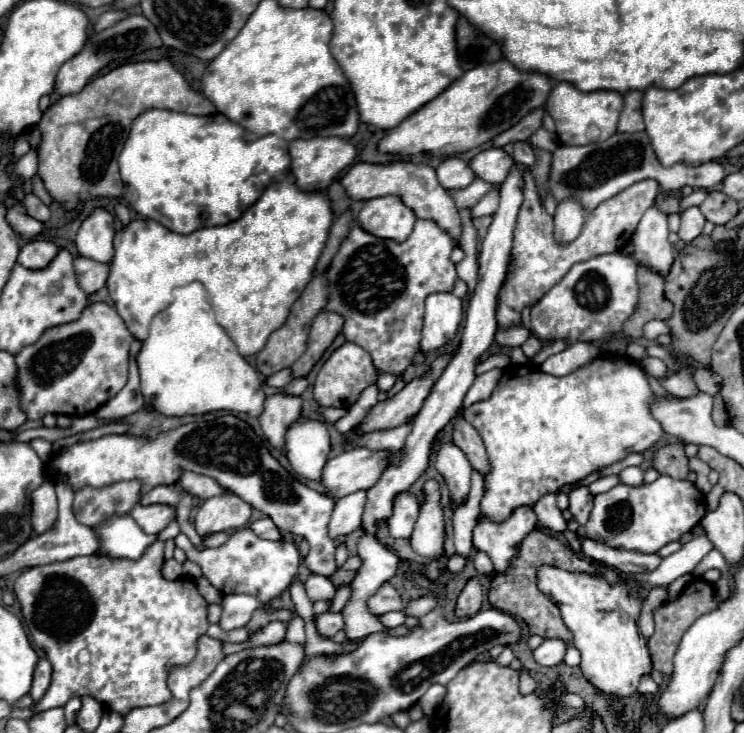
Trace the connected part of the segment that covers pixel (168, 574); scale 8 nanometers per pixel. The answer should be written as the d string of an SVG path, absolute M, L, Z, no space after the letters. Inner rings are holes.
M168 559L162 567L162 575L166 579L180 579L182 577L182 565L176 559Z

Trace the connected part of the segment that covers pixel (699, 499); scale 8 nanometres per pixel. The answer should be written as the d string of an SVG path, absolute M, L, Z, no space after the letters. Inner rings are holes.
M660 475L654 483L644 483L638 487L630 485L616 485L618 489L610 489L606 493L600 493L594 497L594 509L590 513L590 519L586 523L586 535L596 537L614 549L628 549L644 554L656 553L660 547L664 547L670 541L678 541L684 533L692 531L692 527L698 525L698 521L706 513L706 501L704 495L690 483L690 481L676 481L668 475Z

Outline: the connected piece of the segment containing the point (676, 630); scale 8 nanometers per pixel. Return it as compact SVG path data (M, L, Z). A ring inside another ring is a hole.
M694 577L694 581L690 581L686 585L686 589L680 593L680 597L674 603L664 603L662 607L658 607L654 611L654 621L656 621L656 631L650 637L648 649L650 649L650 657L652 657L652 667L664 675L672 673L672 657L678 649L678 643L682 639L682 635L686 633L686 629L704 613L716 609L718 601L714 599L714 587L710 583L706 583L700 577Z

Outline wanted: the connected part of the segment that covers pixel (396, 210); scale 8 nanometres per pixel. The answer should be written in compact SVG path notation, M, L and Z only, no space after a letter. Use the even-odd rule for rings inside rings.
M384 195L364 201L364 207L358 213L358 225L376 237L404 241L414 227L416 215L406 207L400 197Z

